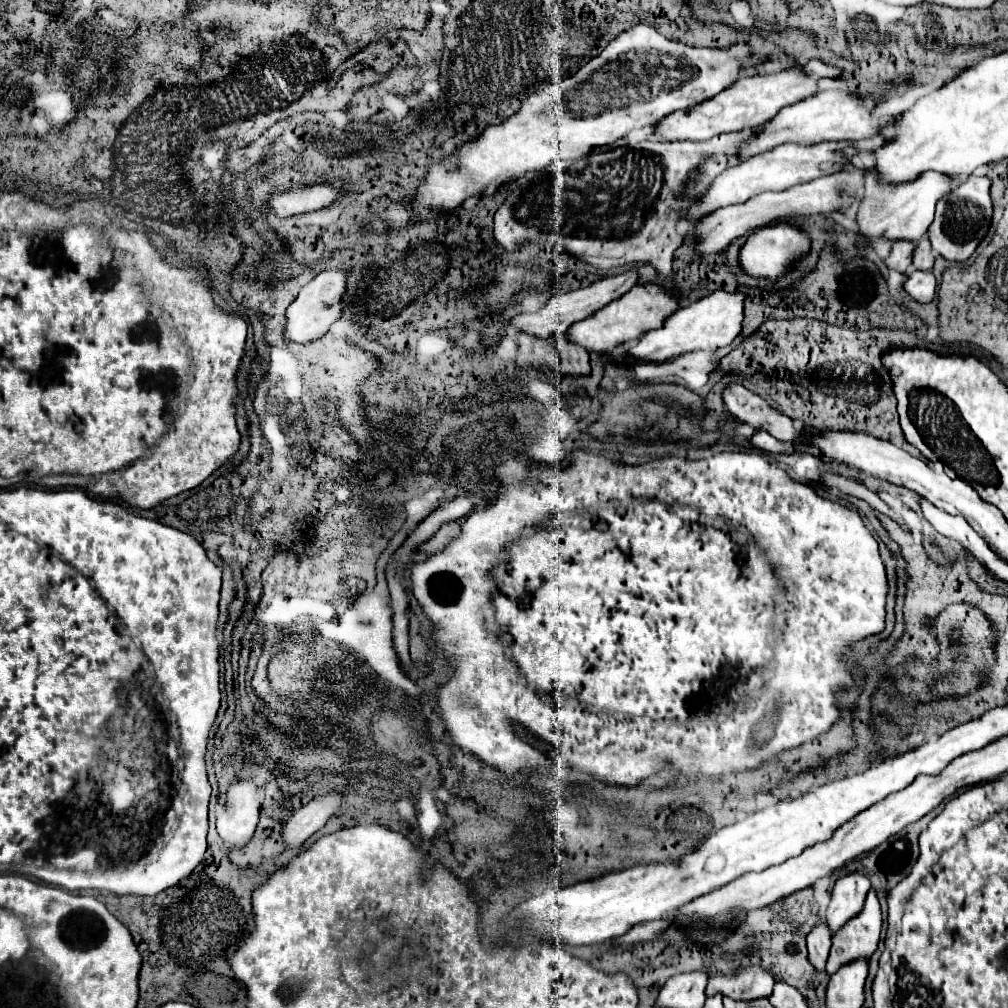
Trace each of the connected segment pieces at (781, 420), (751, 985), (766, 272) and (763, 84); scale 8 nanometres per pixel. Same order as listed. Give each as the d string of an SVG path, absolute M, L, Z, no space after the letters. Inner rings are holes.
M730 382L722 390L722 400L724 406L742 422L752 426L754 430L764 430L772 434L780 442L804 442L808 440L802 438L802 434L794 428L794 420L782 414L780 410L772 408L764 398L758 394L750 392L746 386Z
M742 966L732 974L716 974L708 980L708 996L722 992L730 998L752 1000L768 998L774 986L774 974L762 966Z
M790 224L768 226L766 230L756 230L748 238L748 242L742 246L742 250L740 250L740 264L750 276L776 280L778 276L782 276L792 266L792 262L804 258L808 248L810 248L810 240L806 238L806 234L796 230L794 226L790 226Z
M810 60L804 66L796 66L778 74L742 78L740 82L736 82L736 86L732 86L732 90L724 90L724 94L718 94L716 98L710 98L708 102L702 102L692 110L680 110L676 114L670 114L658 124L658 134L662 134L664 140L708 140L718 134L762 126L762 122L772 120L784 106L792 106L804 98L814 96L818 92L818 80L834 80L840 76L840 68L828 66L820 60Z

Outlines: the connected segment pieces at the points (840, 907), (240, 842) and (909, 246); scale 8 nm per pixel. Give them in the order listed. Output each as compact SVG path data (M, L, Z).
M850 872L840 876L832 890L832 900L826 912L826 920L832 932L836 932L852 914L860 914L864 898L870 890L870 880L862 872Z
M238 778L228 786L226 802L216 818L218 834L226 846L244 846L258 824L260 788L250 778Z
M898 240L894 244L894 250L890 254L890 258L884 260L884 264L890 270L898 270L898 272L906 272L910 268L910 260L912 260L912 252L914 252L916 242L908 242L908 240Z

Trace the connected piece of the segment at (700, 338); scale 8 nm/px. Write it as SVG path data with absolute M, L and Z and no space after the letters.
M714 290L712 294L676 310L672 316L666 318L662 328L642 334L638 340L634 340L634 344L628 352L632 358L638 358L638 360L664 362L664 360L670 360L674 356L694 352L700 348L728 346L742 330L744 300L746 300L746 294L740 290L736 290L736 292Z

